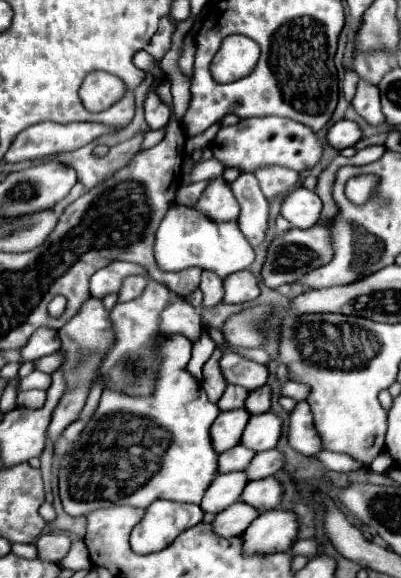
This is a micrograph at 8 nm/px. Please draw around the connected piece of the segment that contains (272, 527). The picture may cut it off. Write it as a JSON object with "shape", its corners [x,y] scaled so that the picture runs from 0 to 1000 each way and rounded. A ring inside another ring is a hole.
{"shape":[[[658,884],[608,922],[608,939],[618,939],[618,953],[723,953],[743,915],[748,901],[733,884]]]}

